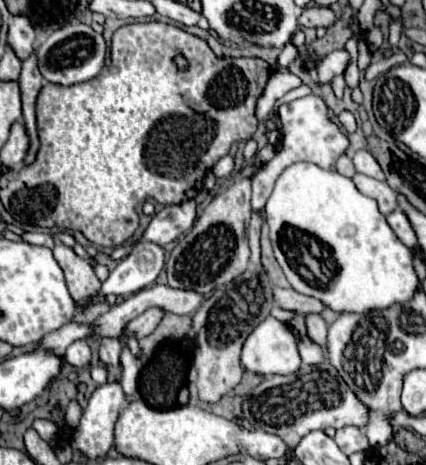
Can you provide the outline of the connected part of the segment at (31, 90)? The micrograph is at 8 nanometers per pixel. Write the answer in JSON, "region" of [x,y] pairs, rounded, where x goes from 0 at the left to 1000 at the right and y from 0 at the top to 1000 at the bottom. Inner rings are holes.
{"region":[[[73,112],[73,120],[54,129],[45,181],[49,181],[49,215],[54,215],[54,262],[73,292],[73,318],[68,318],[59,348],[77,348],[82,331],[87,331],[87,314],[92,314],[87,275],[82,275],[82,211],[101,185],[101,163],[92,159],[82,112]]]}

